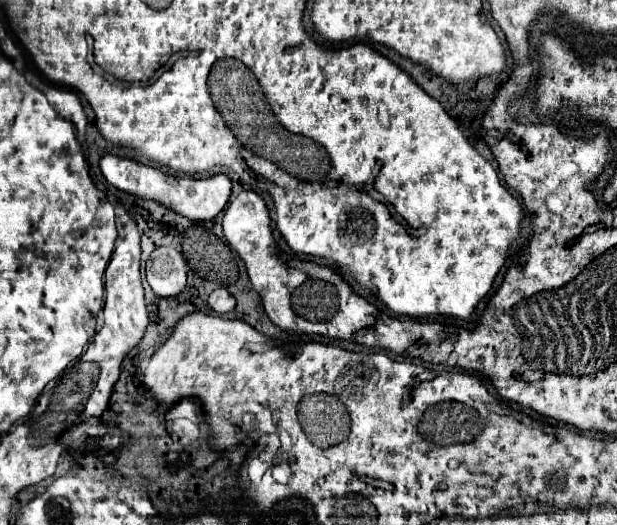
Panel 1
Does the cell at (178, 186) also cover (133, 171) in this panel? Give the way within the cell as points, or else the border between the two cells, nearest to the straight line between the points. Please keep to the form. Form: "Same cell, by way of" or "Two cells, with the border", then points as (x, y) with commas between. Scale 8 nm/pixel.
Same cell, by way of (173, 187)

